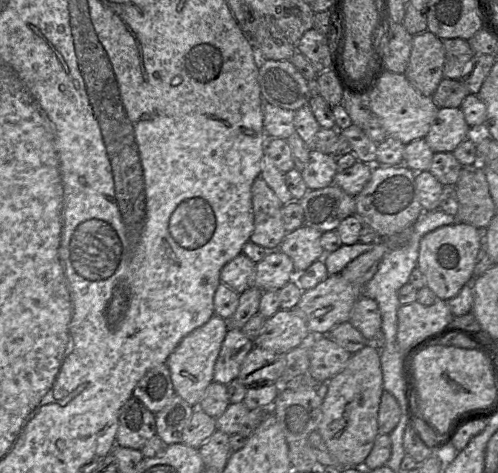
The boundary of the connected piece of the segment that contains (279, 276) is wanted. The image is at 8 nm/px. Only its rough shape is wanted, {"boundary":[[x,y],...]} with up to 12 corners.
{"boundary":[[268,251],[256,264],[253,286],[278,291],[294,278],[291,258]]}

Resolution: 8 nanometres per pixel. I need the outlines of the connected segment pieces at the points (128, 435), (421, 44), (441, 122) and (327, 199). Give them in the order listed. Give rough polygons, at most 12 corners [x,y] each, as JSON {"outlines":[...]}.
{"outlines":[[[130,397],[116,445],[140,450],[155,435],[155,414]],[[416,34],[404,75],[432,97],[444,78],[441,38]],[[439,108],[424,139],[453,153],[475,134],[460,108]],[[335,184],[299,200],[304,225],[335,231],[355,214],[355,197]]]}

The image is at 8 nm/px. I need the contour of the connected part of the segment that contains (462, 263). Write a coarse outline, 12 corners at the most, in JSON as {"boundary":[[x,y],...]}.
{"boundary":[[455,222],[421,239],[417,267],[438,299],[473,281],[482,232]]}

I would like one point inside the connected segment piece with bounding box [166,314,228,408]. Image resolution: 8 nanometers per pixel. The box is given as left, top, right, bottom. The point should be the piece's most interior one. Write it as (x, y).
(191, 364)

